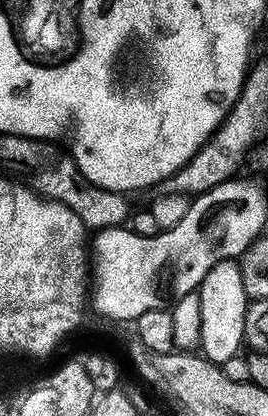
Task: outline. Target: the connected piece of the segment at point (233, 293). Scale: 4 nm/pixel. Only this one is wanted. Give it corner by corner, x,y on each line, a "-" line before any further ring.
231,259
222,260
217,262
204,277
202,274
197,285
197,292
200,297
201,311
198,344
201,346
202,356
223,366
225,359
233,359
240,352
249,298
245,291
245,283
241,279
238,264

